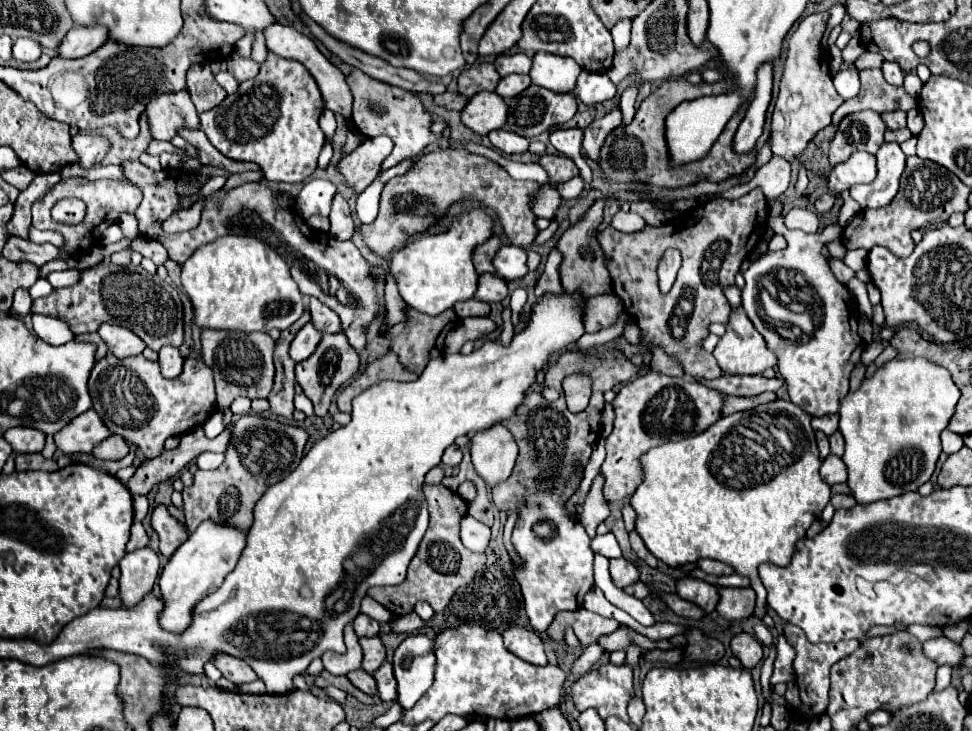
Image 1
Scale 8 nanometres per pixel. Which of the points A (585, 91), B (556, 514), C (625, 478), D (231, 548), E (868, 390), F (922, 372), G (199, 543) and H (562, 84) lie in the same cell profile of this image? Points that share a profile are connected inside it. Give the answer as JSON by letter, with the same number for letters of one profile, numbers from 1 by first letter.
{"A":1,"B":2,"C":3,"D":4,"E":5,"F":5,"G":4,"H":6}

